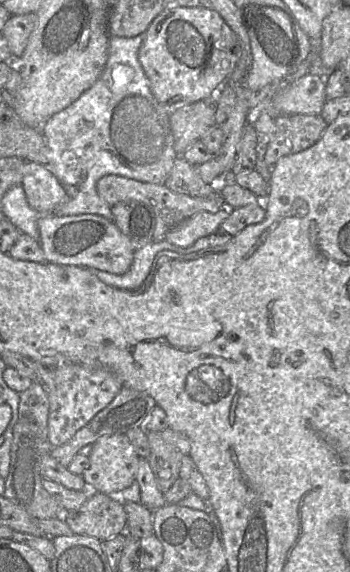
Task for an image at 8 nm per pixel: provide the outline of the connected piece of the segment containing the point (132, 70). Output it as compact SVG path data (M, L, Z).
M141 33L135 37L117 37L112 35L109 39L107 62L96 82L76 101L60 112L52 115L40 128L48 146L48 164L45 167L53 173L68 194L67 199L54 209L53 215L69 216L79 214L98 214L103 215L103 217L107 219L113 220L112 207L99 197L96 190L97 181L106 175L119 175L141 182L165 184L178 154L174 149L174 138L169 122L170 110L165 105L159 103L154 97L150 88L149 80L138 59L139 48L144 40L145 33Z

